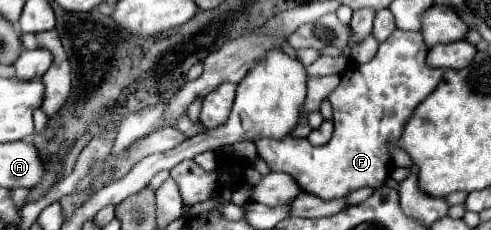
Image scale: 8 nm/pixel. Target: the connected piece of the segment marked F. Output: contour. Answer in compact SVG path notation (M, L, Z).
M394 30L394 34L390 34L390 38L386 38L386 42L380 44L376 56L366 64L352 64L342 74L338 88L330 94L328 100L334 108L334 136L328 144L312 146L312 144L308 144L306 138L292 138L292 136L282 138L282 140L260 138L260 140L254 140L258 156L268 164L270 170L290 174L298 182L300 190L314 194L318 198L324 198L324 200L344 198L346 194L360 190L364 186L380 188L384 184L384 180L388 178L388 174L392 172L392 158L386 150L386 142L394 142L394 144L398 142L402 128L410 120L414 108L430 92L434 92L434 88L442 80L444 70L430 68L426 64L426 54L428 54L428 46L420 32Z

